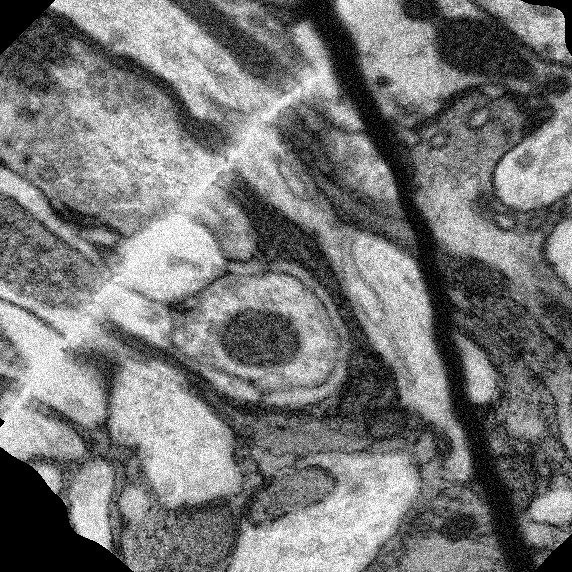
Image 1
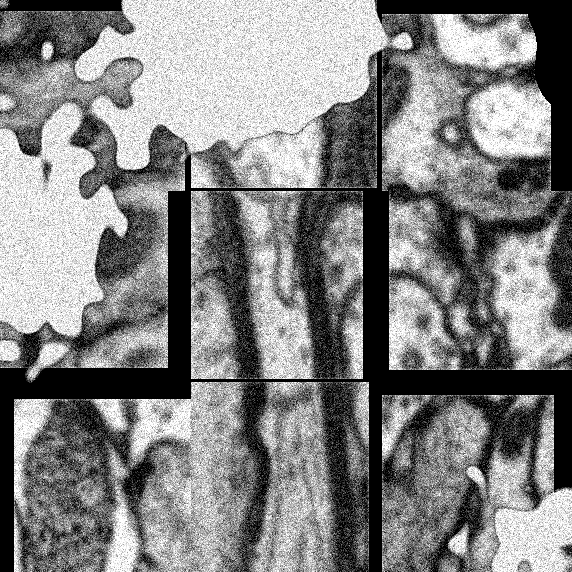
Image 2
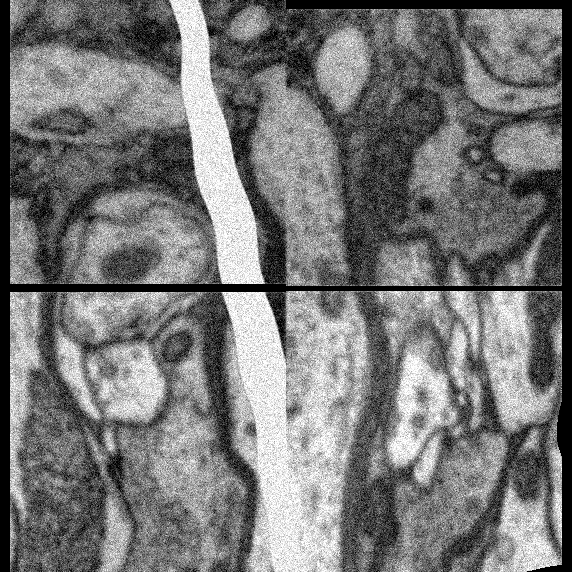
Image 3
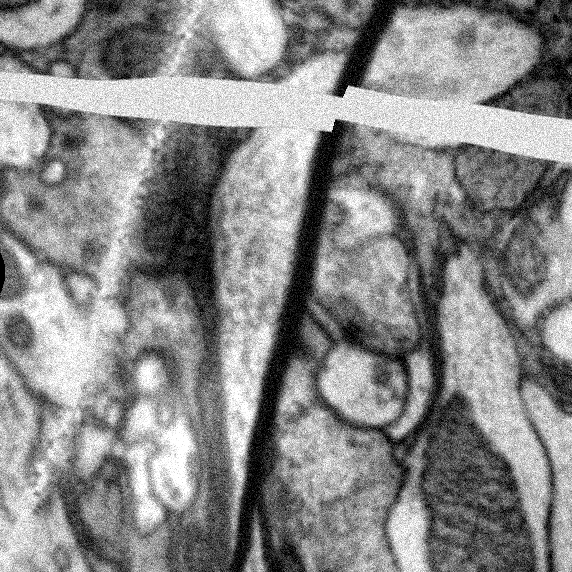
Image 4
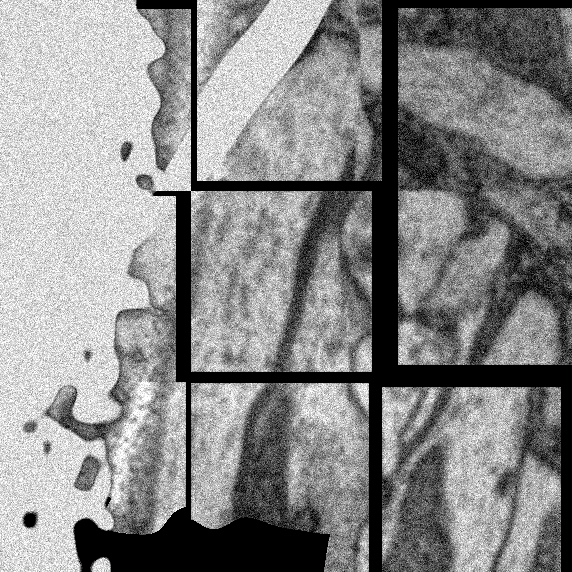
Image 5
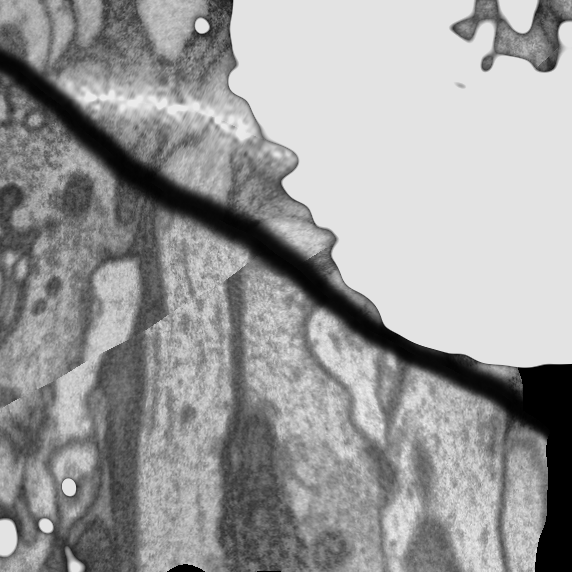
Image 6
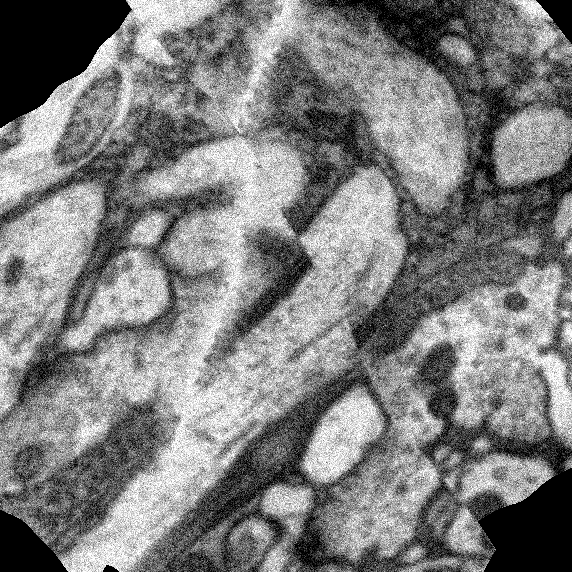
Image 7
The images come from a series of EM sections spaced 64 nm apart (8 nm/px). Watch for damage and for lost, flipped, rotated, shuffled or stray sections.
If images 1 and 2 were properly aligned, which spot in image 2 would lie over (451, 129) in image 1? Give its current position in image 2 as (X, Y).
(503, 196)

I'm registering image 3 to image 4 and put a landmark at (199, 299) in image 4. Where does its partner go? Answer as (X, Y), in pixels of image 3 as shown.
(371, 273)

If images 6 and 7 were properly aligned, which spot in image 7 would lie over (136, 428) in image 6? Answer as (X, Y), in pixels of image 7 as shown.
(234, 468)

